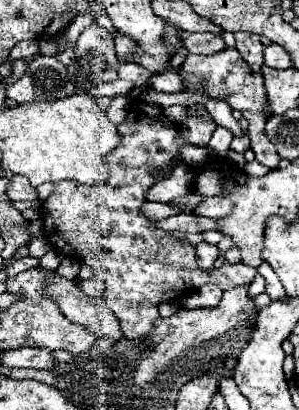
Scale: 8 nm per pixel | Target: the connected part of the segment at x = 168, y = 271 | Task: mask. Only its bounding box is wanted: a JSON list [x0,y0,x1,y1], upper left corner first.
[41,99,257,339]

